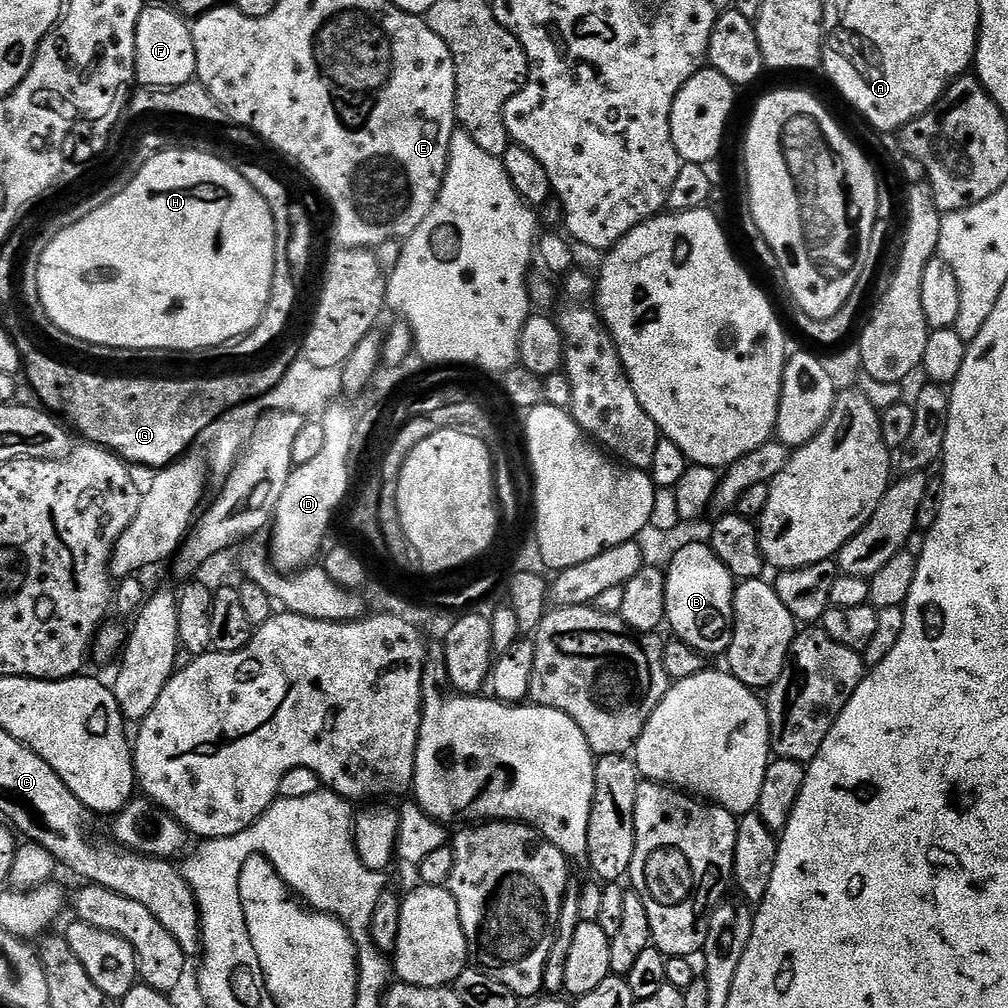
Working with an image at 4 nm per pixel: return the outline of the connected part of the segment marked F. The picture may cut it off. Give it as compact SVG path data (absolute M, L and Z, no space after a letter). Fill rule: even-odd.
M145 7L136 31L136 83L140 88L177 88L196 80L194 38L189 21L172 8Z

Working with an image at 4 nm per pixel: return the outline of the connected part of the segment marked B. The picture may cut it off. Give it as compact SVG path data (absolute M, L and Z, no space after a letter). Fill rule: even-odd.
M707 543L686 546L674 555L666 567L666 624L672 627L671 635L705 657L727 653L732 637L732 603L737 581L732 572L713 554Z

